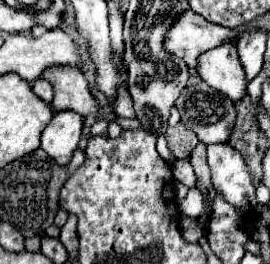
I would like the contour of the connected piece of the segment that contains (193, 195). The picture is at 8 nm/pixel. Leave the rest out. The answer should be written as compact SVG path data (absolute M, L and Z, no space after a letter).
M194 186L188 190L186 198L182 198L178 202L178 210L182 216L190 216L190 218L200 218L200 214L204 212L204 196L202 192Z

